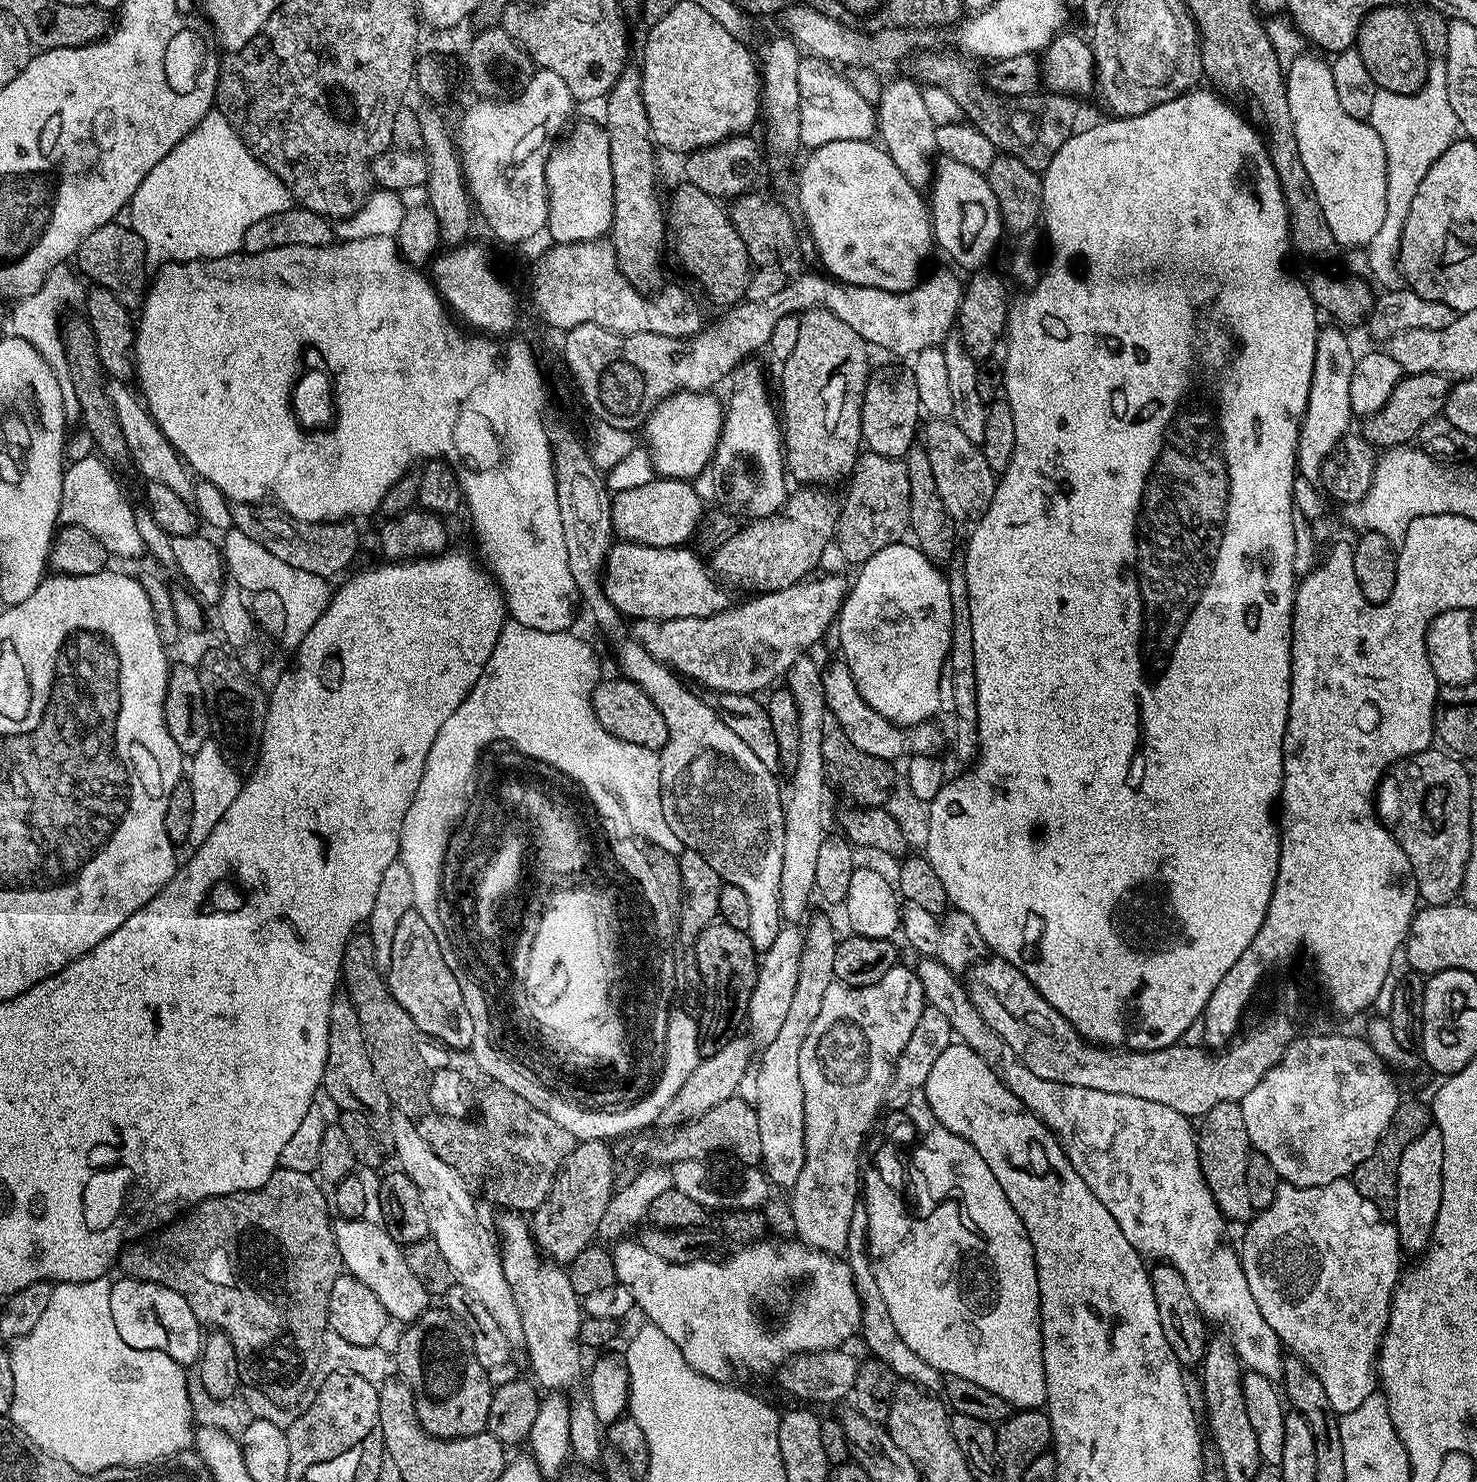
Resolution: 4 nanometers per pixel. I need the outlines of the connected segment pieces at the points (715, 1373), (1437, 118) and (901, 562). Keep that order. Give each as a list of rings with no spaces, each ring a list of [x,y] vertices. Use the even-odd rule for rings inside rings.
[[[624,1238],[613,1243],[610,1248],[616,1283],[624,1286],[633,1295],[635,1307],[644,1311],[643,1319],[647,1323],[658,1326],[658,1330],[662,1330],[662,1334],[666,1334],[666,1338],[670,1338],[670,1342],[674,1342],[674,1346],[678,1346],[684,1361],[704,1376],[710,1377],[711,1380],[731,1381],[733,1379],[731,1376],[735,1374],[736,1368],[745,1368],[748,1372],[773,1371],[772,1373],[775,1373],[794,1356],[806,1352],[825,1352],[831,1348],[843,1349],[847,1345],[844,1343],[852,1335],[855,1337],[860,1331],[860,1299],[847,1259],[830,1252],[819,1252],[816,1248],[811,1248],[809,1244],[800,1243],[799,1239],[768,1240],[769,1238],[761,1238],[753,1243],[737,1247],[735,1249],[737,1252],[733,1256],[726,1257],[725,1260],[716,1261],[718,1260],[716,1258],[703,1258],[692,1260],[686,1265],[674,1265],[663,1261],[662,1258],[658,1258],[657,1254],[652,1254],[635,1239],[628,1239]]]
[[[1436,58],[1427,65],[1424,85],[1416,93],[1391,93],[1379,89],[1374,94],[1367,123],[1382,138],[1386,150],[1386,218],[1378,234],[1366,246],[1371,279],[1383,291],[1398,291],[1407,287],[1407,280],[1400,271],[1400,243],[1406,226],[1406,214],[1410,214],[1410,202],[1418,194],[1418,182],[1426,178],[1426,170],[1453,144],[1461,131],[1454,106],[1450,106],[1450,94],[1446,86],[1446,66],[1443,59]]]
[[[901,542],[886,546],[886,550],[878,550],[874,558],[870,558],[866,563],[859,565],[856,581],[851,581],[847,589],[844,602],[840,606],[840,615],[838,617],[838,629],[840,628],[840,652],[839,655],[850,666],[850,674],[854,678],[854,686],[858,686],[858,694],[882,718],[901,726],[911,726],[913,724],[922,724],[933,719],[932,715],[940,712],[938,700],[939,679],[942,678],[942,668],[945,661],[948,660],[948,652],[951,650],[951,600],[948,581],[943,571],[939,572],[937,565],[929,560],[915,543]]]

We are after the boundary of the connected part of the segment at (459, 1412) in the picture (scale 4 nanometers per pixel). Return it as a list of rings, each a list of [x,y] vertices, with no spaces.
[[[444,1306],[428,1307],[403,1331],[394,1347],[394,1364],[399,1379],[405,1380],[414,1394],[414,1410],[422,1430],[443,1440],[485,1431],[493,1388],[482,1362],[474,1354],[468,1331]]]

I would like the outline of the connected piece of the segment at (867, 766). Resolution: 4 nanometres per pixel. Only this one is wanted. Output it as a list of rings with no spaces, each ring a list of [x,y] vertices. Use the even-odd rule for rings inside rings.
[[[826,711],[822,714],[822,762],[824,763],[824,773],[829,785],[836,788],[848,800],[853,800],[853,805],[860,808],[879,808],[887,805],[888,799],[892,796],[892,787],[896,784],[896,772],[889,761],[882,758],[874,758],[874,754],[866,754],[863,750],[858,750],[854,742],[842,730],[838,718],[834,714]]]

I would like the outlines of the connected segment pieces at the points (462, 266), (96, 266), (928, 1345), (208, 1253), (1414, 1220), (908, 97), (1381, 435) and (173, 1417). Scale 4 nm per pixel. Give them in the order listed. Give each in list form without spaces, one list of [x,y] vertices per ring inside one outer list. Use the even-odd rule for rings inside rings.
[[[465,242],[456,248],[441,251],[431,261],[430,278],[441,299],[474,327],[471,329],[502,338],[516,326],[516,298],[507,284],[496,276],[483,248],[472,243]]]
[[[118,223],[107,224],[92,231],[79,244],[75,255],[77,271],[93,285],[110,290],[129,310],[136,310],[146,300],[146,274],[140,264],[147,259],[145,243],[138,234],[127,225]]]
[[[912,1098],[907,1101],[908,1112],[904,1112],[901,1116],[896,1116],[884,1128],[884,1140],[880,1140],[872,1148],[872,1157],[867,1157],[866,1163],[862,1168],[862,1206],[868,1215],[868,1256],[872,1260],[872,1269],[874,1270],[874,1278],[878,1278],[878,1290],[882,1290],[882,1294],[886,1298],[886,1310],[892,1312],[894,1318],[894,1326],[900,1328],[900,1337],[902,1342],[909,1340],[910,1350],[914,1350],[918,1354],[918,1358],[922,1358],[930,1366],[934,1366],[941,1374],[949,1376],[957,1376],[958,1378],[966,1378],[969,1382],[978,1382],[986,1390],[994,1390],[1002,1398],[1006,1398],[1006,1402],[1012,1405],[1013,1409],[1023,1410],[1025,1408],[1043,1409],[1046,1404],[1046,1370],[1042,1362],[1042,1330],[1040,1329],[1040,1295],[1038,1294],[1038,1274],[1036,1273],[1036,1259],[1034,1258],[1034,1246],[1028,1237],[1026,1226],[1022,1222],[1022,1218],[1018,1218],[1018,1214],[1014,1214],[1014,1206],[1010,1206],[1010,1198],[1006,1198],[1006,1190],[1002,1190],[1002,1186],[998,1186],[998,1178],[994,1178],[994,1174],[990,1174],[990,1166],[986,1166],[986,1162],[980,1160],[980,1155],[972,1150],[968,1144],[964,1143],[962,1138],[951,1135],[945,1128],[933,1126],[931,1122],[932,1111],[929,1110],[928,1104],[923,1098]]]
[[[279,1167],[274,1174],[270,1174],[268,1181],[258,1190],[212,1196],[210,1199],[202,1201],[201,1204],[187,1209],[183,1214],[177,1216],[171,1224],[161,1227],[155,1233],[154,1239],[156,1241],[153,1242],[152,1248],[150,1245],[144,1244],[145,1242],[132,1242],[125,1247],[118,1257],[118,1268],[124,1271],[121,1273],[125,1277],[137,1280],[153,1280],[155,1284],[165,1284],[167,1288],[182,1294],[182,1298],[186,1298],[186,1306],[190,1306],[190,1310],[194,1310],[194,1314],[199,1318],[201,1325],[218,1332],[224,1332],[226,1338],[230,1338],[230,1342],[234,1342],[234,1354],[238,1354],[238,1370],[241,1381],[245,1385],[258,1389],[270,1404],[293,1406],[292,1404],[298,1403],[300,1399],[303,1401],[306,1393],[313,1387],[314,1381],[317,1379],[316,1371],[320,1368],[320,1352],[322,1356],[326,1348],[324,1332],[326,1336],[329,1331],[330,1290],[334,1290],[334,1282],[342,1275],[344,1263],[338,1254],[338,1242],[334,1238],[334,1230],[332,1229],[334,1220],[330,1215],[330,1200],[323,1190],[325,1191],[321,1181],[313,1173],[302,1170],[286,1170]]]
[[[1433,1126],[1406,1146],[1406,1151],[1402,1153],[1402,1162],[1398,1162],[1398,1202],[1394,1223],[1398,1230],[1400,1247],[1405,1253],[1423,1253],[1432,1240],[1438,1206],[1442,1206],[1442,1149],[1441,1131]]]
[[[896,78],[883,85],[880,97],[876,101],[877,131],[885,152],[894,159],[898,170],[902,171],[906,180],[916,189],[925,189],[934,175],[933,165],[928,160],[935,155],[936,124],[927,113],[921,87],[913,80]]]
[[[1427,372],[1417,376],[1405,375],[1398,382],[1398,386],[1394,386],[1390,398],[1386,398],[1386,406],[1363,421],[1364,439],[1376,450],[1399,448],[1415,441],[1422,426],[1426,426],[1426,422],[1437,419],[1443,413],[1449,391],[1449,377],[1439,372]]]
[[[101,1278],[90,1282],[74,1282],[73,1284],[57,1283],[50,1294],[50,1302],[46,1310],[42,1310],[42,1318],[38,1318],[38,1326],[30,1330],[21,1340],[15,1341],[11,1349],[12,1365],[14,1366],[14,1402],[10,1418],[42,1450],[59,1456],[67,1464],[88,1466],[140,1466],[145,1463],[147,1456],[171,1458],[177,1452],[187,1449],[194,1440],[194,1423],[192,1424],[192,1400],[188,1397],[188,1376],[185,1365],[174,1362],[170,1354],[162,1354],[162,1350],[138,1350],[130,1346],[118,1334],[114,1326],[114,1318],[110,1314],[110,1290],[112,1280]]]

